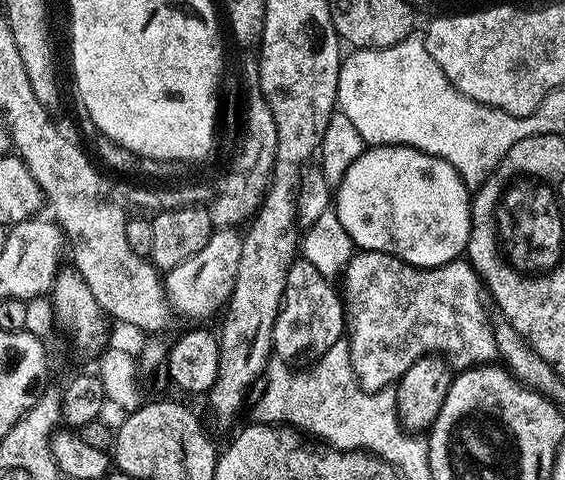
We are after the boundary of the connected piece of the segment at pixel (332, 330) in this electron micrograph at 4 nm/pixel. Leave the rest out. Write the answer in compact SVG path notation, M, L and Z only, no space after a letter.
M299 257L290 266L284 284L282 306L272 330L273 357L291 368L309 368L320 361L332 344L343 341L348 323L344 303L335 283L322 275L320 268Z

